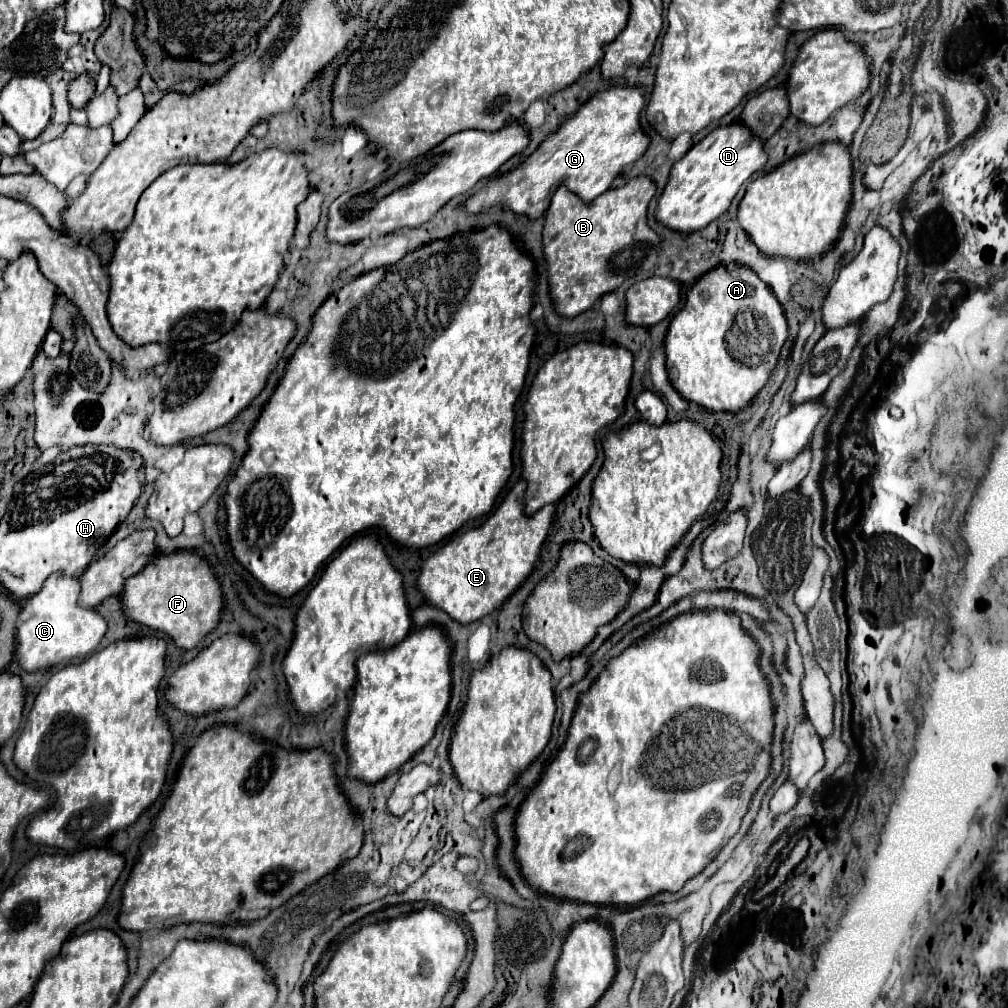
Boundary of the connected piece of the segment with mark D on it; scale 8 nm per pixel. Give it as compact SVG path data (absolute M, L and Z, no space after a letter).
M740 122L730 126L720 126L710 132L704 140L694 144L670 170L670 178L662 196L658 198L654 218L662 226L690 234L706 228L712 220L724 214L738 194L740 186L766 164L764 142L760 142L746 126Z

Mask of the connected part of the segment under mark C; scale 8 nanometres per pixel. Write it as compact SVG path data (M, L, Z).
M56 574L48 576L42 590L22 604L14 636L14 658L22 670L36 672L72 658L82 658L100 644L106 632L106 620L92 608L80 608L78 594L78 578Z

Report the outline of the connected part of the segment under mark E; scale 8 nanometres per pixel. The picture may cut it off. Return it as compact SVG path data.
M518 480L482 526L456 534L446 546L424 560L416 588L428 604L444 610L460 624L470 624L492 614L526 580L552 530L556 506L544 506L526 518L524 492L526 482Z

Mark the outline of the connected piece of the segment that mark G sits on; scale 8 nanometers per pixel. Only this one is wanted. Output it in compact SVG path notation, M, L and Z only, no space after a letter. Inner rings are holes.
M612 86L592 94L574 114L566 116L558 130L550 132L546 140L516 168L498 174L476 194L462 204L464 212L478 214L492 206L502 206L514 214L538 220L550 204L556 188L564 184L584 202L592 202L606 192L622 170L634 164L648 150L648 136L642 134L638 114L644 108L644 90L636 86Z

